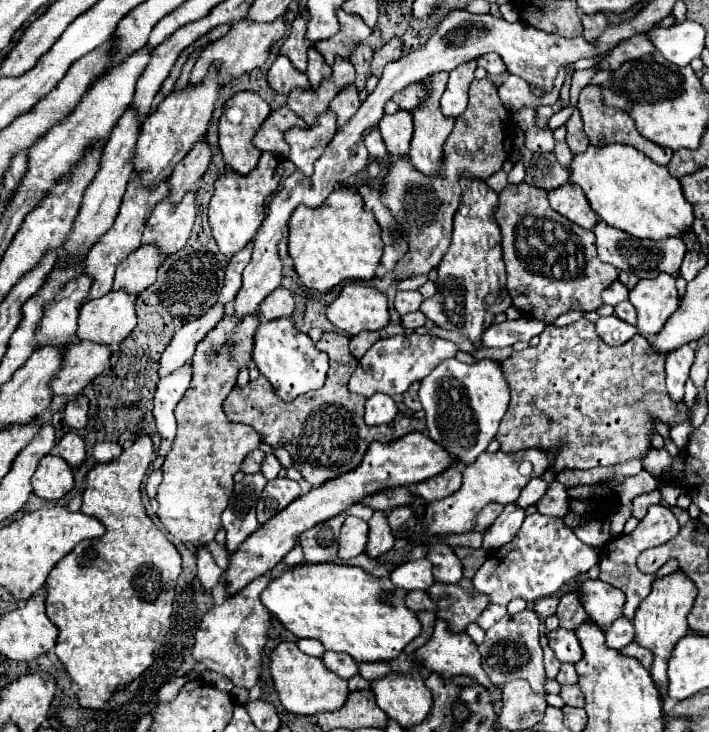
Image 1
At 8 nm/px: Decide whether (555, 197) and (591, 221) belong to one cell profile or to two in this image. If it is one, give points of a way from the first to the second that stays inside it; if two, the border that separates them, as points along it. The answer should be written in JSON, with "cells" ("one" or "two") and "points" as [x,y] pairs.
{"cells":"one","points":[[576,206]]}

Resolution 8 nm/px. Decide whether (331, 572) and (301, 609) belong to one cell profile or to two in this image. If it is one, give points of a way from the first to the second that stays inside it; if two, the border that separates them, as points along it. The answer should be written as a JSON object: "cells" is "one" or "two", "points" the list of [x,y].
{"cells":"one","points":[[312,613]]}

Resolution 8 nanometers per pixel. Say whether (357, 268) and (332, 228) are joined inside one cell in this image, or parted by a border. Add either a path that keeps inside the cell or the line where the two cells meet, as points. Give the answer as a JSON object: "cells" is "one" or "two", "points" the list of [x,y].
{"cells":"one","points":[[343,250]]}

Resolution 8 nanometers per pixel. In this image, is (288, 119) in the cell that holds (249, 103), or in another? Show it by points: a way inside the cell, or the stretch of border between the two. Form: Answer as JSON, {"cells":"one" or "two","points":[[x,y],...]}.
{"cells":"two","points":[[262,152],[253,145],[252,140],[272,110]]}

